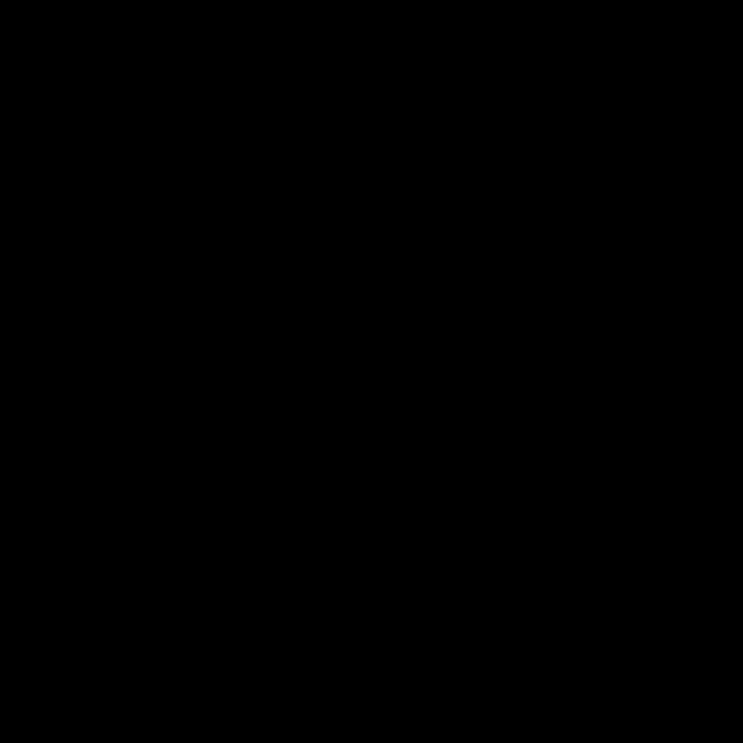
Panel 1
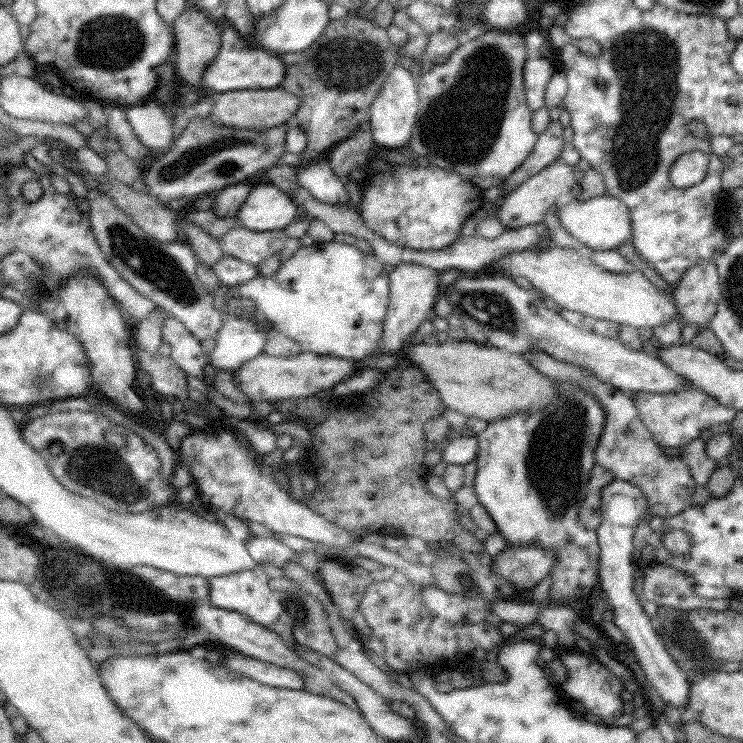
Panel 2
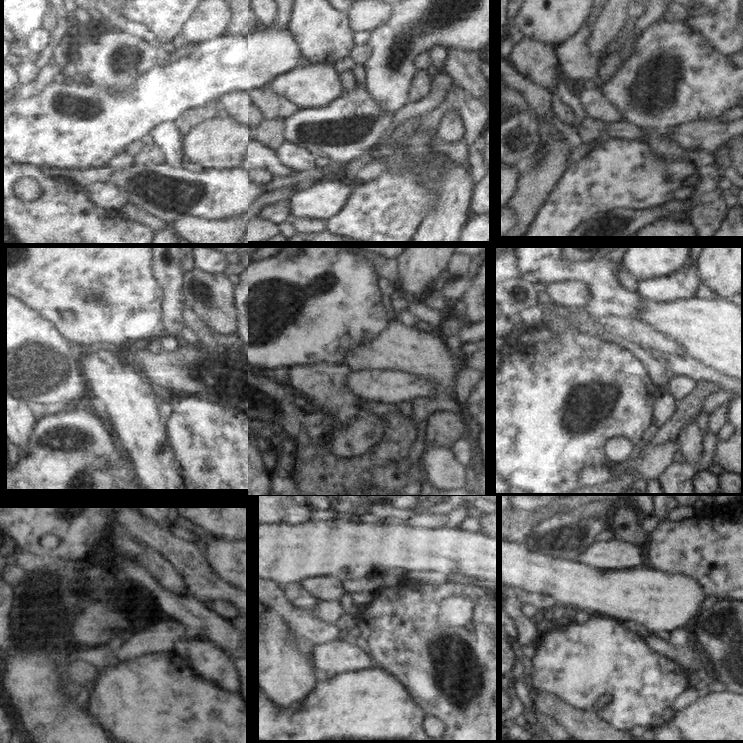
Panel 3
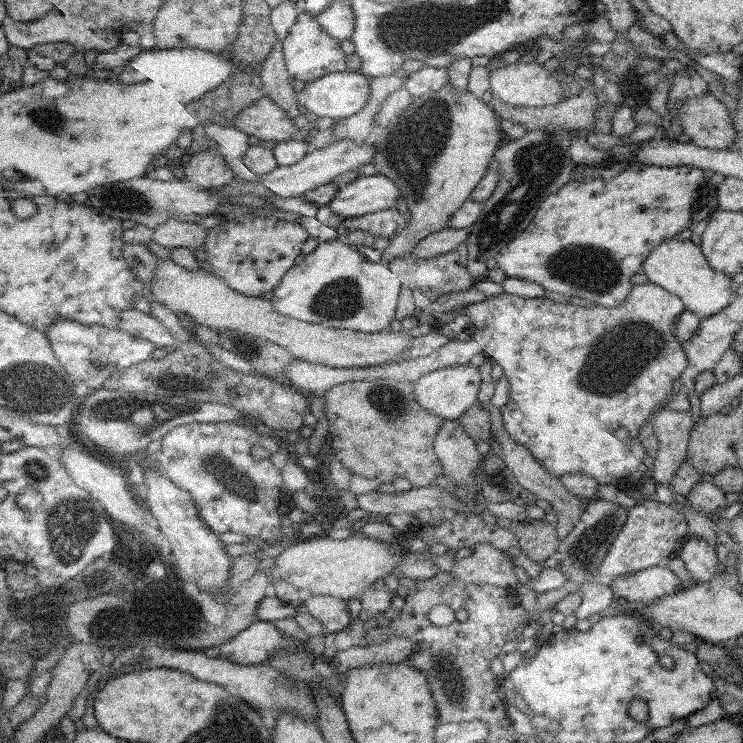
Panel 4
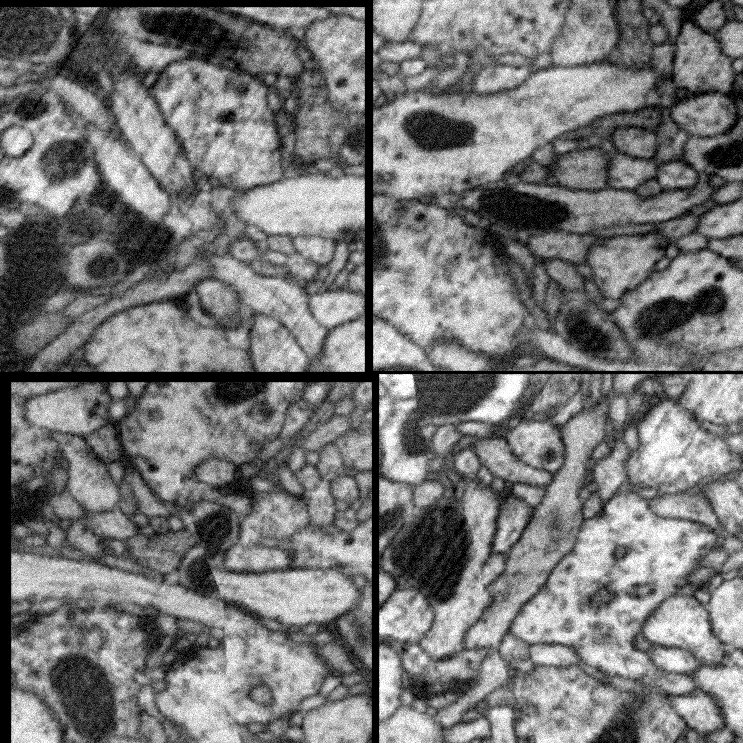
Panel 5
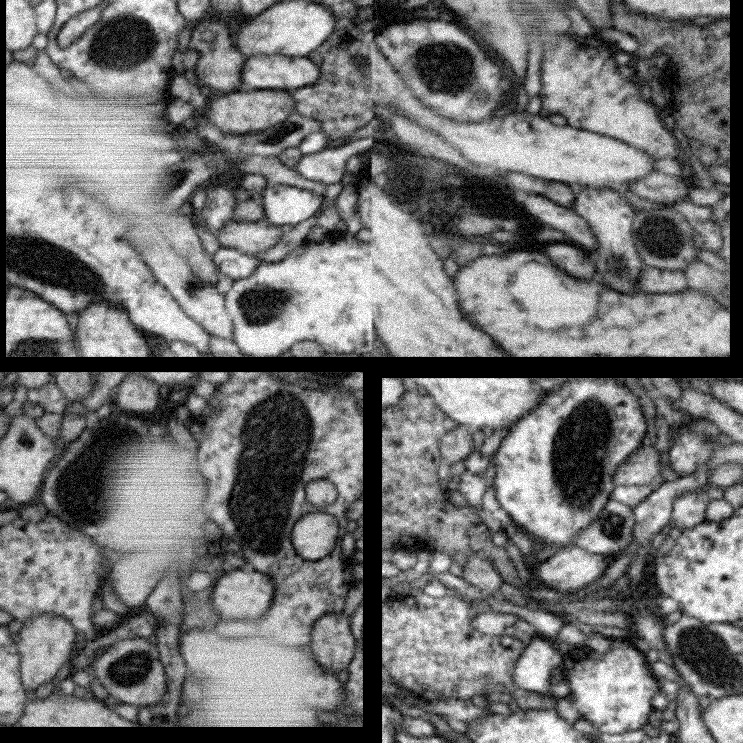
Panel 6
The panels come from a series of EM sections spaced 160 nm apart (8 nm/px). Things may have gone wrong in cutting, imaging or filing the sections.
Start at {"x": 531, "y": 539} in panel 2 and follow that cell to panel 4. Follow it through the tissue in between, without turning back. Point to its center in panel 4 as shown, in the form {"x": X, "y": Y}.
{"x": 559, "y": 375}

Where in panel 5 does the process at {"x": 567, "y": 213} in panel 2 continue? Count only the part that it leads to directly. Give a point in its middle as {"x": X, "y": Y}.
{"x": 682, "y": 622}

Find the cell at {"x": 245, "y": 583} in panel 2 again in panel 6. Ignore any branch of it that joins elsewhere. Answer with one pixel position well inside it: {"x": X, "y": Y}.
{"x": 612, "y": 218}

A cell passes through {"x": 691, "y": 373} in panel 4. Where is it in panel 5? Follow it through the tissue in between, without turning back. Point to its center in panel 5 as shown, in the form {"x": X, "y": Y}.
{"x": 700, "y": 711}

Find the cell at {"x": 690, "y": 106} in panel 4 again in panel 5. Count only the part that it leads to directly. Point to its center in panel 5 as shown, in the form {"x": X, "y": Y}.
{"x": 733, "y": 509}

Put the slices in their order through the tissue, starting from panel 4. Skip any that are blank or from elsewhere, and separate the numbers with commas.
4, 5, 3, 6, 2

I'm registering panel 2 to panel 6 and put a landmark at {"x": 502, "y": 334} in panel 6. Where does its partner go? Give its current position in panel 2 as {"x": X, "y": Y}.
{"x": 153, "y": 731}

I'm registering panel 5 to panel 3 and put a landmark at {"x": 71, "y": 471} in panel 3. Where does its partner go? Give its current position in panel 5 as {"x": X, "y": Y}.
{"x": 63, "y": 129}

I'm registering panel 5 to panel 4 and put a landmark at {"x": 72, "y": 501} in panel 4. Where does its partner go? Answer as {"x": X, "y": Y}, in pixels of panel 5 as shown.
{"x": 59, "y": 143}

